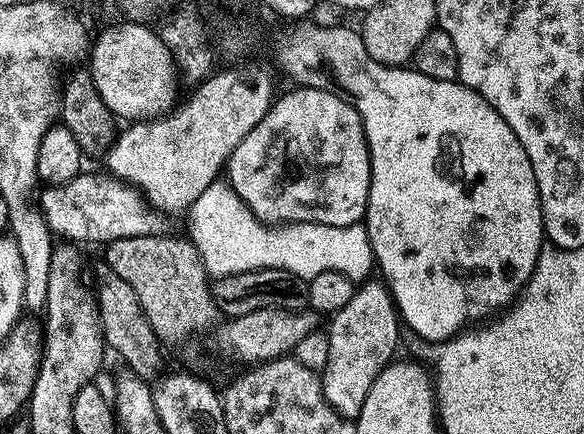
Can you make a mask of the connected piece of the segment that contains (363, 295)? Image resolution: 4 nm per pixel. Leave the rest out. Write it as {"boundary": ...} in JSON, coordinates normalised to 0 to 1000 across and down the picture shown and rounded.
{"boundary":[[[634,652],[608,661],[596,705],[570,721],[572,740],[562,753],[562,834],[548,859],[555,917],[582,959],[594,963],[616,954],[637,880],[676,827],[675,809],[682,802],[685,730],[673,680],[659,652]]]}

